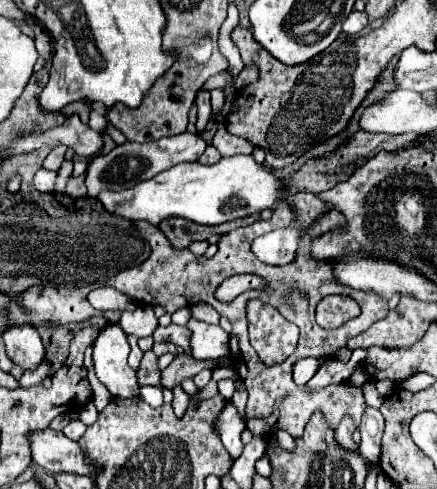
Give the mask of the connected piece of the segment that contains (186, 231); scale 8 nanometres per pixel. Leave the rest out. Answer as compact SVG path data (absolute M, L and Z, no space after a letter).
M168 218L160 222L160 230L168 234L172 246L184 248L190 246L194 240L208 240L212 234L218 232L218 226L202 226L186 218Z

